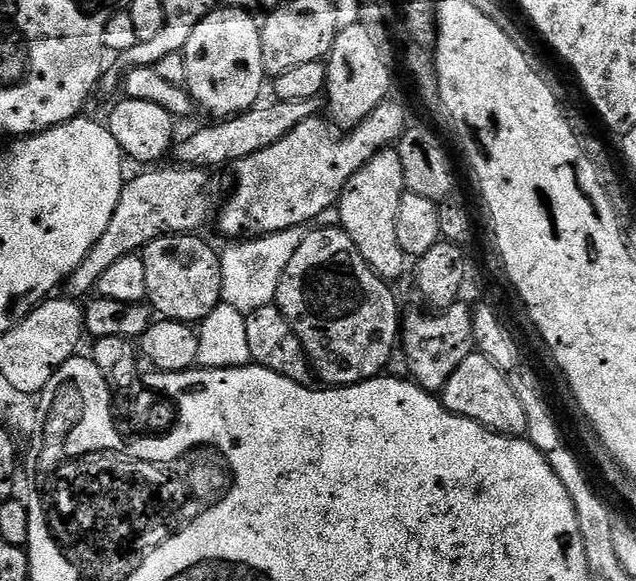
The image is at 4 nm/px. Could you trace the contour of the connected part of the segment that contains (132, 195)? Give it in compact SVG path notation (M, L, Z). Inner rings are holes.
M172 165L173 167L158 166L156 169L145 169L142 175L137 175L128 180L121 189L119 205L115 205L115 213L111 213L111 221L107 224L107 229L99 241L83 257L81 264L71 272L68 279L64 280L64 294L74 301L84 300L92 296L97 290L99 277L128 255L136 255L151 241L155 241L164 235L187 235L200 232L201 226L209 219L209 210L213 207L213 199L209 196L209 175L208 170L200 167L187 167L184 165Z

